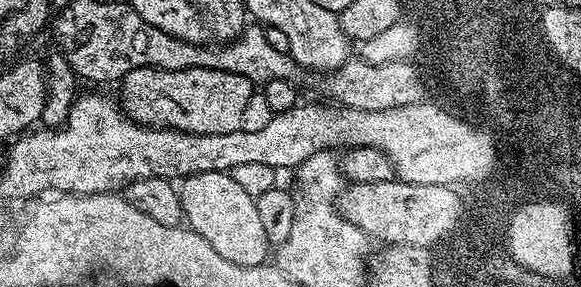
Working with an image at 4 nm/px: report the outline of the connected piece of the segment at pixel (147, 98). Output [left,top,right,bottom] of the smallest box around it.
[121,68,253,136]

